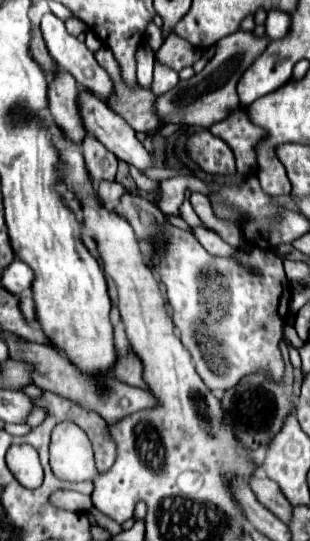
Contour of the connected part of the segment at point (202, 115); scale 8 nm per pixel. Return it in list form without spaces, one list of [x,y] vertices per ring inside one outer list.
[[[236,32],[230,36],[224,36],[214,46],[214,56],[206,62],[204,70],[197,73],[190,80],[180,80],[170,92],[156,96],[154,110],[158,112],[158,118],[164,124],[188,124],[188,126],[202,126],[208,128],[214,122],[224,120],[236,106],[238,106],[238,94],[236,84],[244,70],[252,64],[260,52],[264,52],[268,40],[256,38],[252,32]]]

